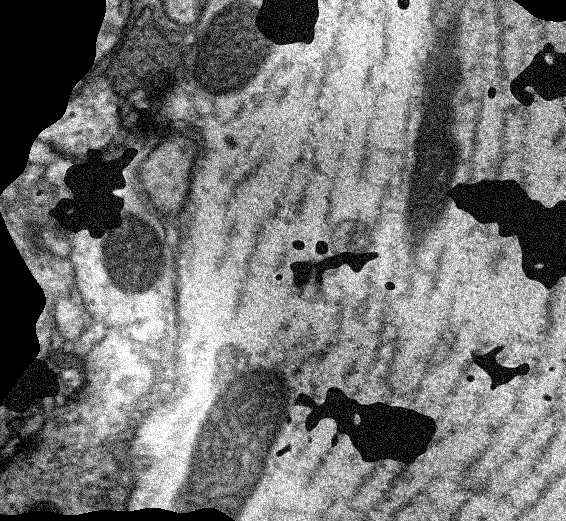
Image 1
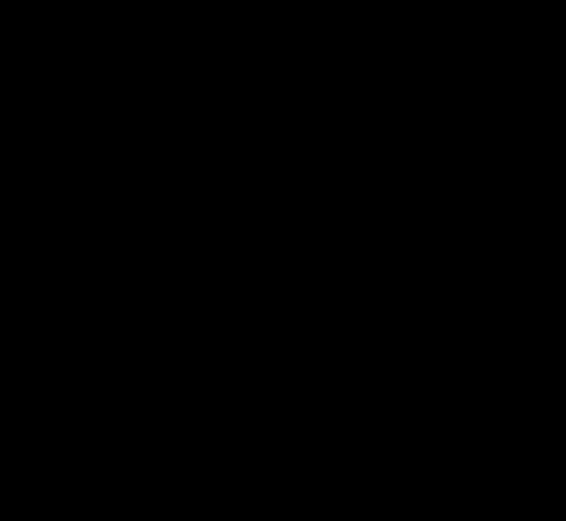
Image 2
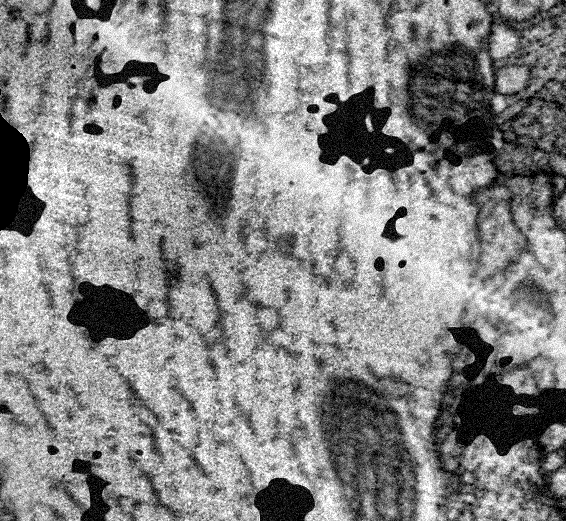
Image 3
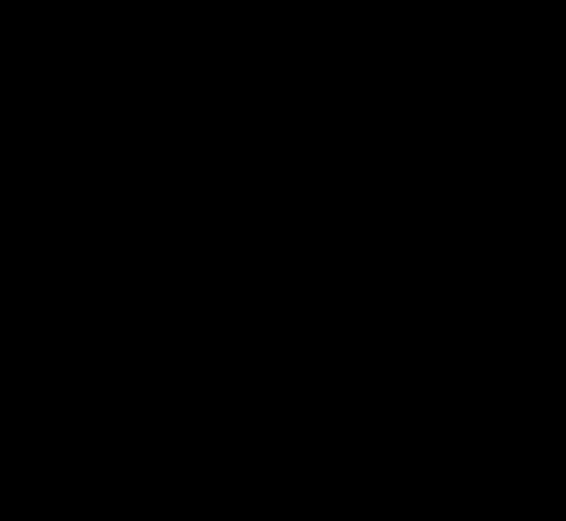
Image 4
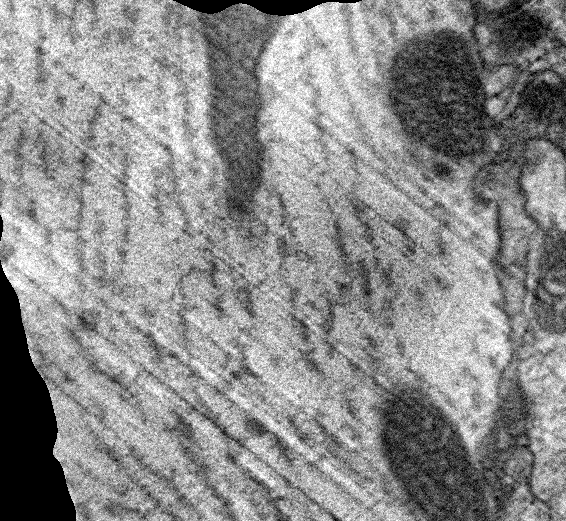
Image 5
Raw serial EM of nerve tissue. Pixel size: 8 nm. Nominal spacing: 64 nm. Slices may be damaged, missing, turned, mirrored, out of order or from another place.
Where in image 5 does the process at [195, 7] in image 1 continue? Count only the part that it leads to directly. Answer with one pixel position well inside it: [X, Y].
[492, 78]

